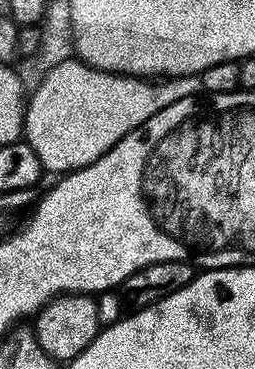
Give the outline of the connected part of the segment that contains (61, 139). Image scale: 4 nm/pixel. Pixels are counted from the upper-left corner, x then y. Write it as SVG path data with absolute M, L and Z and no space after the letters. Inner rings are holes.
M80 59L61 61L45 73L37 90L27 97L23 140L39 155L46 174L64 175L95 163L123 135L143 127L151 115L159 115L163 107L179 103L179 99L198 96L201 78L166 77L146 79L129 77L126 73L108 73L85 64Z

